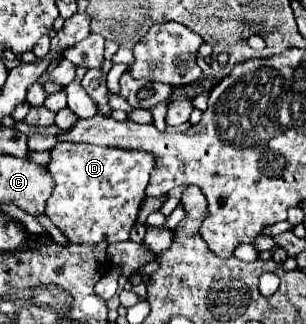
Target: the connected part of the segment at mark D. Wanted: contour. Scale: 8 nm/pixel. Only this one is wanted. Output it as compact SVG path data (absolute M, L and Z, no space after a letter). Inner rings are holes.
M60 141L52 149L52 159L48 163L56 187L48 199L46 215L72 243L128 241L152 169L154 157L142 151Z

